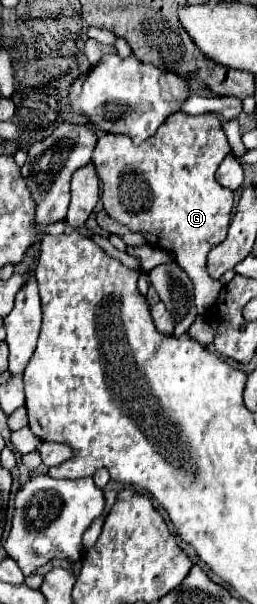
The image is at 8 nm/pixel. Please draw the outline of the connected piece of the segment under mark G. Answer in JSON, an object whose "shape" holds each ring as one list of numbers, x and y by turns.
{"shape":[[174,112,172,116,168,116,168,120,164,120,156,134,142,144,134,144,128,136,122,134,102,134,92,156,92,164,102,182,102,204,108,216,128,226,132,232,142,234,146,242,154,242,150,244,152,248,160,248,176,256,176,262,194,282,198,314,208,314,222,292,220,280,210,278,206,272,206,256,216,244,226,238,234,206,232,190,222,187,214,178,222,158,228,153,234,154,222,130,222,124,216,122,216,118,218,116,212,112,200,116]]}

